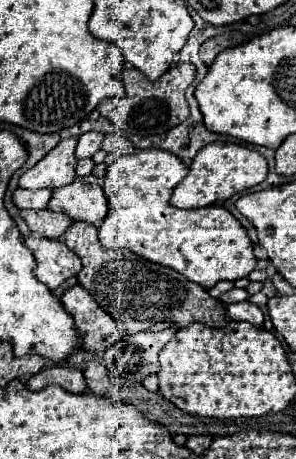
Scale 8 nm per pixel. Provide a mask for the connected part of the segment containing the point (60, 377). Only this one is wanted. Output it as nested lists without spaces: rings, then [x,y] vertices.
[[[50,366],[50,368],[42,368],[38,374],[34,374],[28,380],[28,388],[30,390],[42,390],[50,384],[58,384],[64,390],[72,392],[72,394],[82,394],[86,392],[86,380],[82,376],[82,370],[72,368],[72,366]]]

